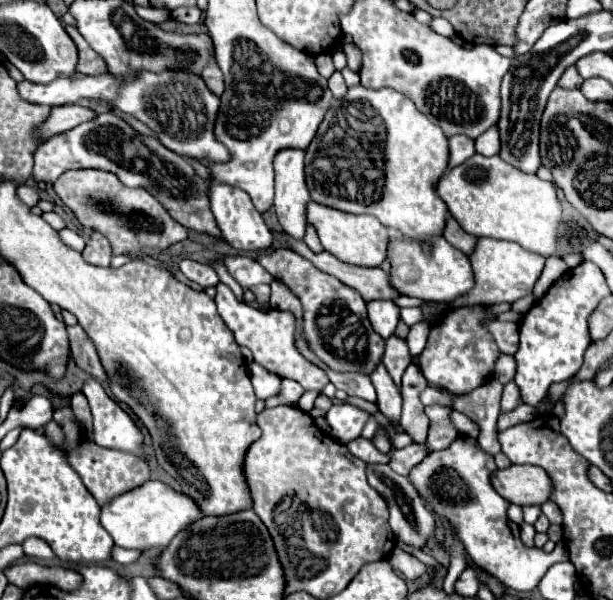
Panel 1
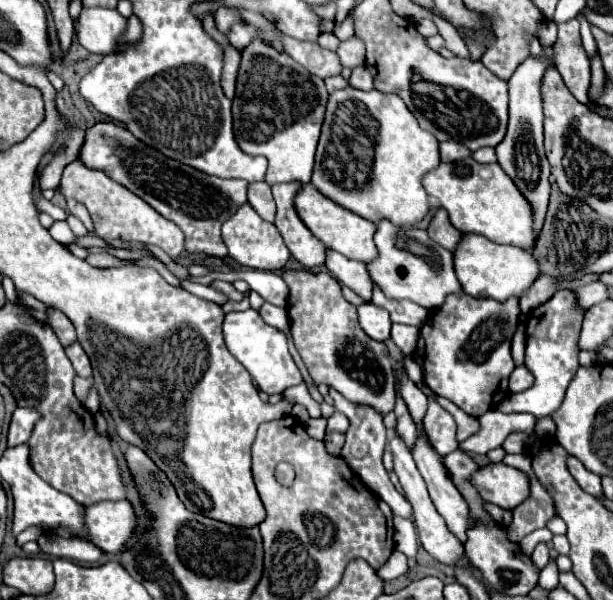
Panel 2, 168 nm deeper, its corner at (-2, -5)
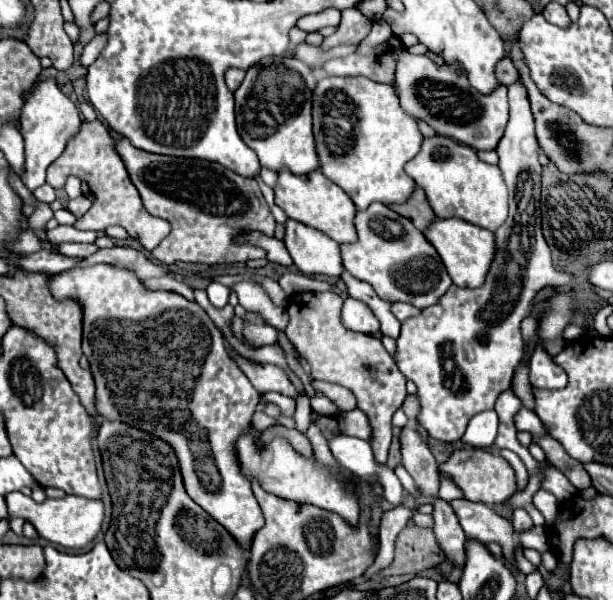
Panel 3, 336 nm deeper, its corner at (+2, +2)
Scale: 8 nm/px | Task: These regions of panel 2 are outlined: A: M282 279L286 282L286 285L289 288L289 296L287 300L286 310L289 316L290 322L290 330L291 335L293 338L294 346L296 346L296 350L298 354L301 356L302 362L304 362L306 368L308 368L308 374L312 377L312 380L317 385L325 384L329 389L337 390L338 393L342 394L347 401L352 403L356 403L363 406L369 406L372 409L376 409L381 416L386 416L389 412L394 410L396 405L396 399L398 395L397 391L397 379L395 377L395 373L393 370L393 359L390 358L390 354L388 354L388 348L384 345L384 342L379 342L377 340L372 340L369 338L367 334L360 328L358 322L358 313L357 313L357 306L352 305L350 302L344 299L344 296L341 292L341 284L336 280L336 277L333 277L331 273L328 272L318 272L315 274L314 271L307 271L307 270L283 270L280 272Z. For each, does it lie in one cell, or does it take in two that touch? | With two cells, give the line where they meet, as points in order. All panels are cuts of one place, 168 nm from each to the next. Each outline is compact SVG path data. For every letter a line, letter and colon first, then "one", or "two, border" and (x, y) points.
A: one

